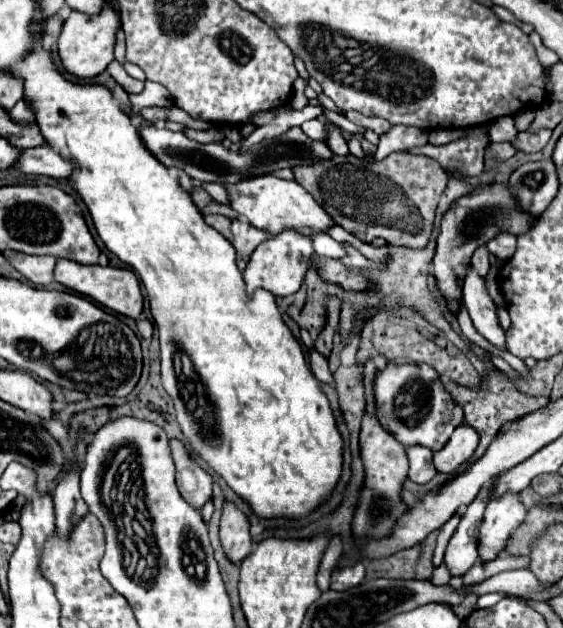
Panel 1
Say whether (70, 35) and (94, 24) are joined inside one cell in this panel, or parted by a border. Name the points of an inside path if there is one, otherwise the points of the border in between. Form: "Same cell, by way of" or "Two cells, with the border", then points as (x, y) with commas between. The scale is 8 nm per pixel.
Same cell, by way of (83, 28)

